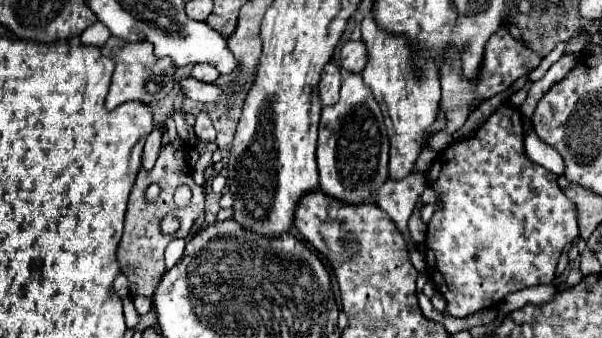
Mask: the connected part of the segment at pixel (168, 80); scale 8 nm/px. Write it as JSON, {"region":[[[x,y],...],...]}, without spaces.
{"region":[[[111,36],[101,48],[101,52],[109,58],[115,58],[115,72],[113,72],[111,88],[105,102],[109,110],[129,100],[141,100],[147,104],[153,100],[161,100],[175,86],[175,72],[177,72],[175,64],[171,62],[171,58],[157,58],[153,54],[151,42],[123,42],[121,38]]]}

